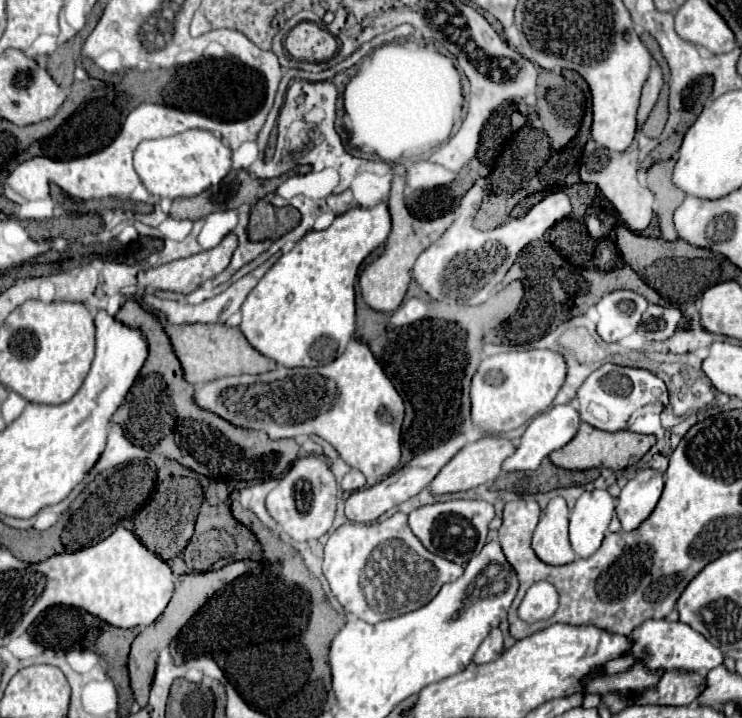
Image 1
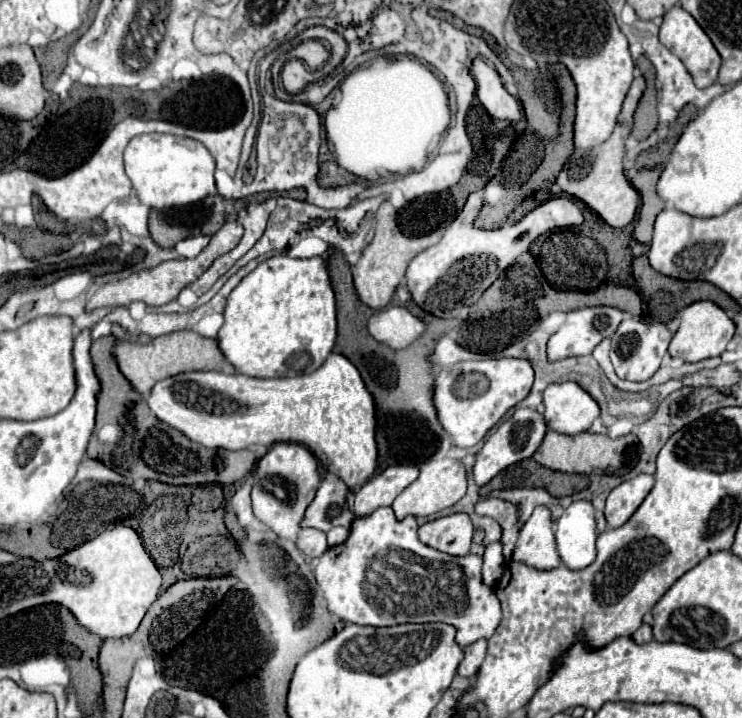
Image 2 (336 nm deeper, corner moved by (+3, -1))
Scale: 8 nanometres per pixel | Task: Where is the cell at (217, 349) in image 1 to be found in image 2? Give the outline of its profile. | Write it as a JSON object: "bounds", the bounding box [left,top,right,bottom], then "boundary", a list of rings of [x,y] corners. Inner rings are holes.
{"bounds":[115,331,235,395],"boundary":[[[173,331],[171,335],[155,337],[153,341],[145,345],[123,339],[115,347],[115,357],[117,357],[119,369],[123,371],[123,375],[127,375],[129,383],[143,395],[149,395],[157,381],[163,381],[179,373],[189,373],[189,371],[235,373],[235,367],[221,353],[217,339],[207,339],[195,331]]]}

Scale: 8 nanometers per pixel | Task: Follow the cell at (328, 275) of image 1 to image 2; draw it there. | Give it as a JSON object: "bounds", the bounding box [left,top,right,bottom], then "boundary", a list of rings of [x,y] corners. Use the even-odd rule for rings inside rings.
{"bounds":[217,255,337,377],"boundary":[[[275,255],[259,263],[227,297],[225,323],[217,335],[219,349],[227,361],[249,377],[297,377],[319,369],[327,355],[335,351],[337,319],[335,293],[323,257],[293,259],[289,255]]]}

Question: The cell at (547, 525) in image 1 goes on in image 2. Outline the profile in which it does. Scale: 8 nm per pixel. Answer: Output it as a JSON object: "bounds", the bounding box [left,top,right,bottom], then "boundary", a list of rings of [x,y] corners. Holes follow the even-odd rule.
{"bounds":[513,507,561,569],"boundary":[[[535,507],[533,515],[519,533],[513,555],[517,561],[523,561],[535,569],[555,569],[561,565],[553,535],[553,517],[547,507]]]}

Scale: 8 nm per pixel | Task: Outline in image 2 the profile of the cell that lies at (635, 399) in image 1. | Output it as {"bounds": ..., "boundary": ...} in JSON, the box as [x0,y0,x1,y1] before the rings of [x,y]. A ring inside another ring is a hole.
{"bounds":[543,381,601,435],"boundary":[[[575,381],[549,385],[543,393],[543,405],[549,429],[563,435],[589,431],[593,421],[601,415],[599,403]]]}

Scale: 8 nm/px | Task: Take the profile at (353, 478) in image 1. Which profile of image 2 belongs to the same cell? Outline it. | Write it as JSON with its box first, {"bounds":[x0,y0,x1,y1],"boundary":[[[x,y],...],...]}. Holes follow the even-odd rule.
{"bounds":[303,475,355,531],"boundary":[[[327,475],[319,485],[317,497],[313,499],[313,503],[305,511],[303,525],[315,527],[321,531],[329,531],[337,525],[349,529],[355,515],[345,505],[347,491],[349,491],[347,485],[339,477]]]}

